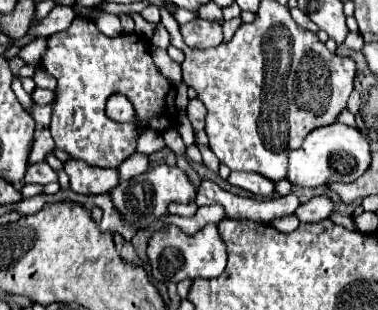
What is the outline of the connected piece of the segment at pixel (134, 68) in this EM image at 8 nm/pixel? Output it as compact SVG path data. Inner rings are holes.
M76 17L68 31L56 33L46 39L46 51L42 53L42 67L58 81L56 85L56 99L52 103L52 123L50 133L58 149L66 151L74 159L82 159L88 165L102 167L102 169L118 169L122 161L126 161L136 151L136 141L142 129L164 131L174 125L176 111L174 111L174 85L158 71L152 61L150 45L144 37L130 33L118 37L106 37L98 31L92 19ZM120 93L130 99L134 105L134 121L116 123L106 115L106 101L110 95Z

